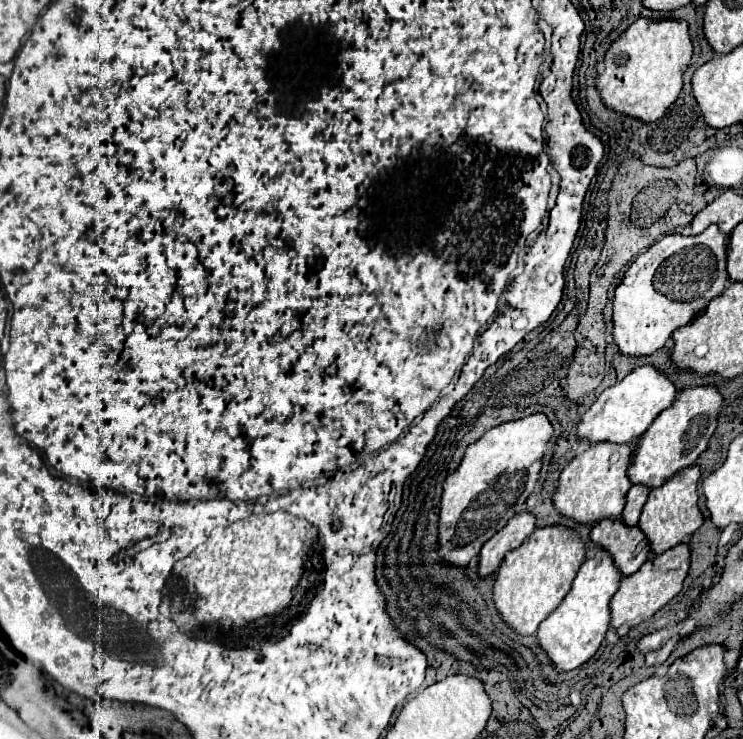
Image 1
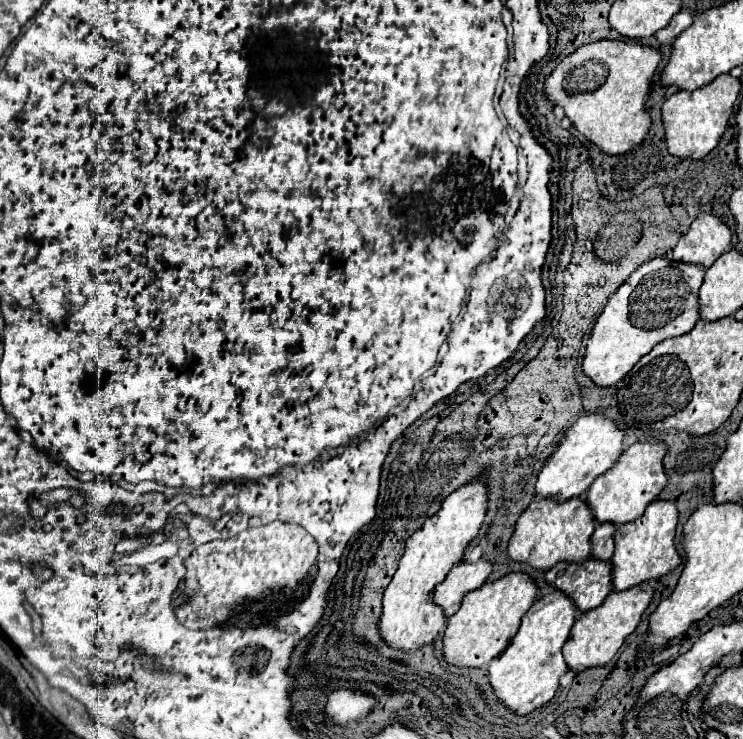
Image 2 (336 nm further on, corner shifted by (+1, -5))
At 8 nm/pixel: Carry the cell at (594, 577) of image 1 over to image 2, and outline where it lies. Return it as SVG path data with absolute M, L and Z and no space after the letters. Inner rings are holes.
M560 591L540 597L532 609L522 617L520 631L510 641L506 651L502 651L488 667L490 683L498 695L498 699L514 713L526 715L544 703L548 703L558 685L560 677L568 671L568 665L562 657L562 647L570 637L570 629L580 611L576 603Z

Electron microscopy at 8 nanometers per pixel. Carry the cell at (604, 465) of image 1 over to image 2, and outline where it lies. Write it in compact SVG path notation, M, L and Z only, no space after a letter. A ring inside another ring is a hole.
M534 497L534 501L516 521L508 555L514 561L526 561L540 571L552 569L558 561L584 561L592 555L590 539L594 527L594 513L582 497L572 497L572 501L548 501L548 497Z

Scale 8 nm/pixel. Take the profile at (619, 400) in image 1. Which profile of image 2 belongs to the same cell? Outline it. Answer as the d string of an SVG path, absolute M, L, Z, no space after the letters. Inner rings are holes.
M602 413L582 415L570 429L566 429L562 441L558 443L558 449L546 459L536 481L536 495L566 501L586 493L592 481L598 475L606 473L620 459L624 433L626 431L620 429L614 419Z

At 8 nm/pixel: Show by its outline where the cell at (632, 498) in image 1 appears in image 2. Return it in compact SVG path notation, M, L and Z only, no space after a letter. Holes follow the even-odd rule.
M598 523L592 535L592 557L608 561L614 553L614 523Z

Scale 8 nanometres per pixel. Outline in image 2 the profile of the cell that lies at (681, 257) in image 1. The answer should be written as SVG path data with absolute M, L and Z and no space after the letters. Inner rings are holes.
M654 257L642 263L608 299L598 317L584 355L584 373L600 387L610 387L624 379L636 361L664 339L680 337L694 329L700 319L700 285L706 269L684 265L668 257Z

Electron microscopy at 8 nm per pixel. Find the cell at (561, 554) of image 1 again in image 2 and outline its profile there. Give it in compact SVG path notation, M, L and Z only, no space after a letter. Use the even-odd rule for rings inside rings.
M508 573L498 581L484 583L480 589L470 591L462 601L460 611L448 617L444 631L446 661L464 667L486 667L508 647L508 641L516 635L516 629L520 629L520 621L534 605L538 593L536 581L524 573Z

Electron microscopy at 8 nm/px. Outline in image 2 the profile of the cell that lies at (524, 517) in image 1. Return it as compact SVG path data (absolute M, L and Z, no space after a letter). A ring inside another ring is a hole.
M478 559L474 563L462 561L448 573L448 577L440 585L436 585L434 601L444 609L446 615L452 615L456 613L456 609L460 609L464 595L484 585L490 573L492 563L488 559Z

